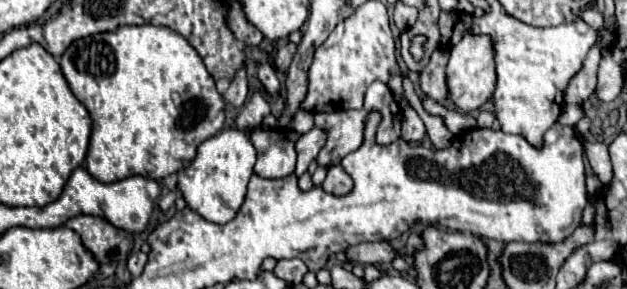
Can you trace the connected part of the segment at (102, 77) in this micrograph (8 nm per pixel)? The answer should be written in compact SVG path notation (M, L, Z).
M151 24L121 26L115 32L87 36L73 42L59 64L71 92L89 110L93 120L85 166L99 182L119 182L129 176L161 180L187 168L197 154L197 146L223 130L225 102L211 74L197 50L171 28Z

